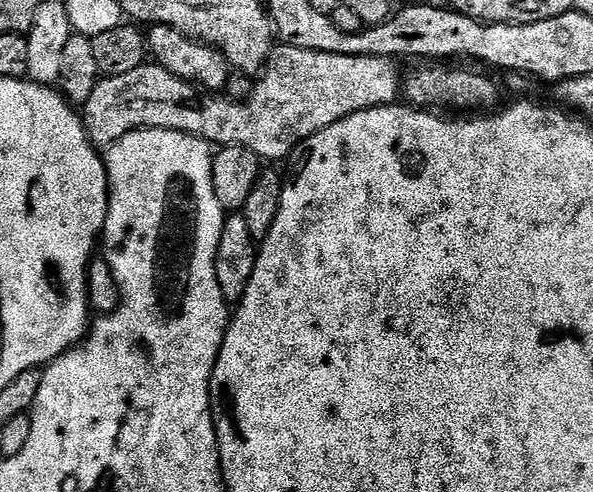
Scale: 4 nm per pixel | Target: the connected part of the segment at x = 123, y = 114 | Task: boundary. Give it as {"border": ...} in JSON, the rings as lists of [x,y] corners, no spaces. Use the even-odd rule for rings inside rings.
{"border":[[[280,45],[273,50],[268,66],[255,80],[253,95],[248,100],[234,100],[229,99],[227,94],[213,93],[197,87],[196,84],[170,73],[165,67],[145,65],[133,69],[131,73],[101,78],[100,83],[94,85],[94,93],[90,93],[90,101],[82,105],[82,118],[89,139],[100,149],[111,147],[132,131],[155,129],[197,135],[199,139],[204,139],[217,148],[245,147],[264,161],[287,160],[301,143],[314,137],[314,133],[342,121],[346,116],[353,115],[356,111],[369,111],[372,107],[395,104],[402,95],[402,71],[396,67],[399,66],[390,59],[318,53]]]}

